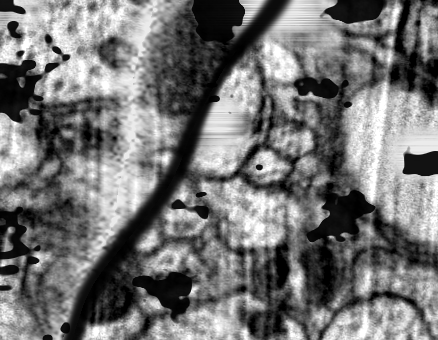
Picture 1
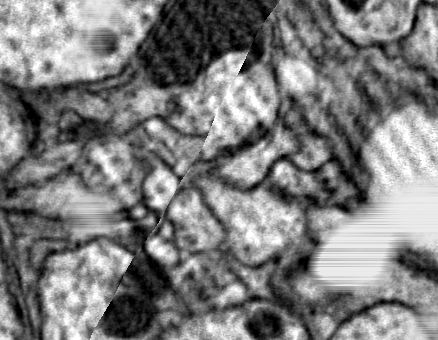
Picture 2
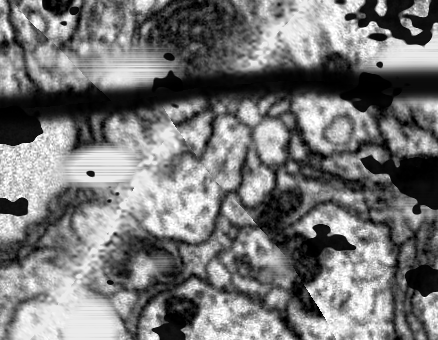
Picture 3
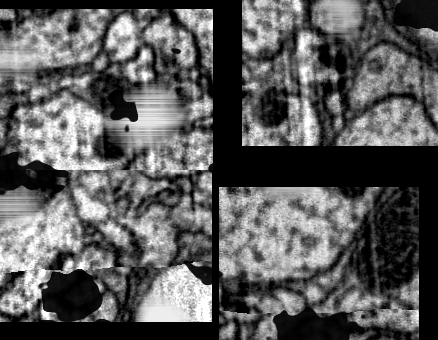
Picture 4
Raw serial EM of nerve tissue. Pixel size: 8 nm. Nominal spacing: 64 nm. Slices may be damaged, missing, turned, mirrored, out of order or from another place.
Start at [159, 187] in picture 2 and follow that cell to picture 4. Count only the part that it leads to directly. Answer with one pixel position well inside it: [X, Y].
[122, 38]

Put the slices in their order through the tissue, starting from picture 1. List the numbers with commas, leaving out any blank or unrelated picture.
1, 3, 2, 4

